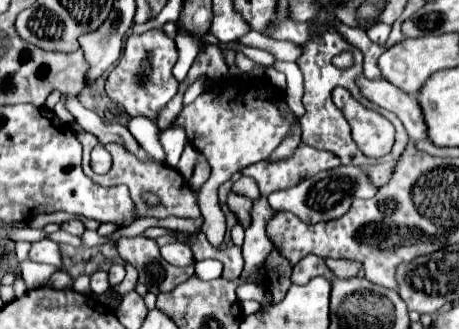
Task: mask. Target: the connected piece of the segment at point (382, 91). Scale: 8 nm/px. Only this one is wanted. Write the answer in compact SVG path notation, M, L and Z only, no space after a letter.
M361 76L357 82L361 86L363 96L367 96L381 108L391 110L399 116L399 120L405 124L411 140L427 140L429 142L427 122L423 124L423 110L415 96L399 90L397 86L391 86L385 80L367 80L365 76Z

